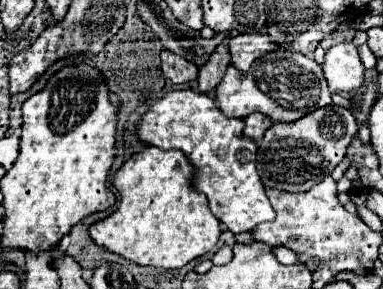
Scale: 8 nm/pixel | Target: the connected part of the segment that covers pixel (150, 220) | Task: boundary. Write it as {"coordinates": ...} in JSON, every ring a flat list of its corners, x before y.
{"coordinates":[[145,146,113,176,119,204,109,218,89,228,93,242,139,266,159,270,183,268,187,262,205,256,219,240,221,222,211,214,207,196,191,188,191,178,193,166,183,152]]}

